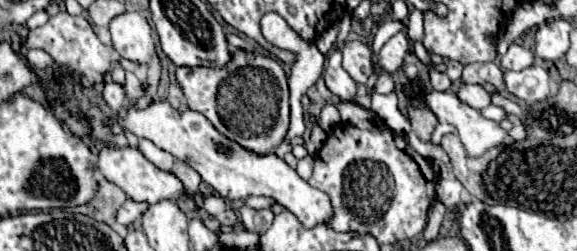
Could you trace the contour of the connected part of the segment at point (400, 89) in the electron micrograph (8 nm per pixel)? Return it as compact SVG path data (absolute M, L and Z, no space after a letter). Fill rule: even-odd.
M406 54L404 64L414 64L418 68L416 78L408 78L404 74L404 70L398 70L392 74L394 84L396 84L396 96L398 96L398 108L400 112L410 120L412 130L416 132L416 136L422 142L428 142L432 136L434 126L438 124L434 112L424 104L424 92L432 92L432 84L430 84L430 74L428 68L412 54Z

